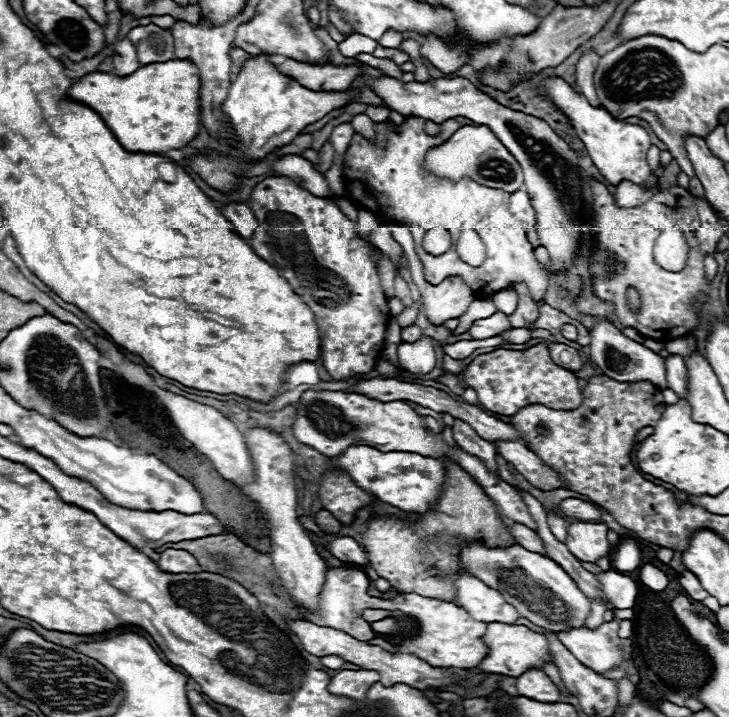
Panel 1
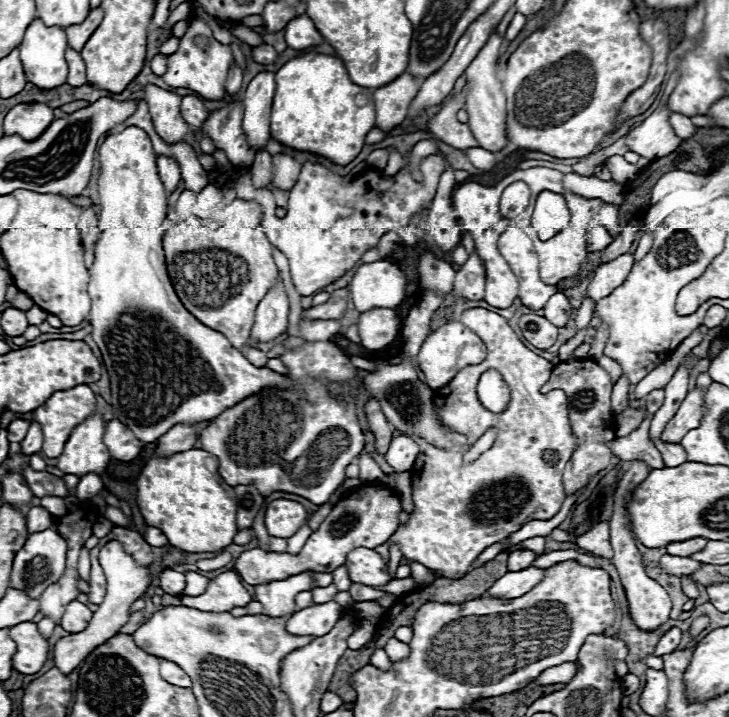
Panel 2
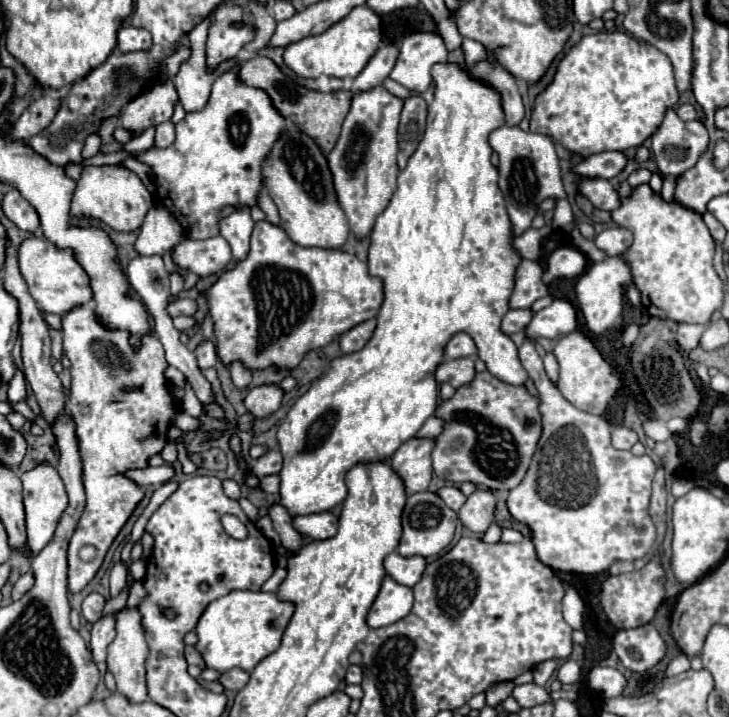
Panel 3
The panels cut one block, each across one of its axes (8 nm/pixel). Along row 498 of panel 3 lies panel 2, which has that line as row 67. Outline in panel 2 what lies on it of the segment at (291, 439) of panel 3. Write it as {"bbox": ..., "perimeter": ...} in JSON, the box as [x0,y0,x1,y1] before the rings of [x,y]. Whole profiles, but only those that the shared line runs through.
{"bbox":[270,54,376,166],"perimeter":[[[302,54],[298,58],[292,58],[274,76],[276,76],[276,94],[272,102],[272,126],[270,126],[272,138],[292,150],[328,158],[338,166],[350,164],[360,154],[366,134],[374,128],[376,112],[374,112],[372,90],[352,84],[342,60],[338,56],[324,56],[324,54]]]}

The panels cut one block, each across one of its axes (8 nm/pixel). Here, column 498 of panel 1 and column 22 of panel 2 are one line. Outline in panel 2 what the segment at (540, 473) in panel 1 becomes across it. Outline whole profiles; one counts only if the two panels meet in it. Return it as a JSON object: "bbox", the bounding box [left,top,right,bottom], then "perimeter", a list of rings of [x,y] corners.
{"bbox":[20,424,42,456],"perimeter":[[[30,424],[30,430],[28,430],[26,438],[20,442],[20,446],[22,446],[24,456],[32,456],[42,450],[42,430],[38,424]]]}

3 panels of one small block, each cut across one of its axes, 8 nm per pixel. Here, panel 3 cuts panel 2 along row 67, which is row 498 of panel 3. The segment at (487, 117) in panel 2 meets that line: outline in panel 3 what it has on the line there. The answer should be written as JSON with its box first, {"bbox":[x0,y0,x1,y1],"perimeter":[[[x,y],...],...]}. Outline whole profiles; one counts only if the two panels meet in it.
{"bbox":[458,490,496,534],"perimeter":[[[478,490],[468,496],[466,504],[458,510],[462,524],[478,534],[484,534],[494,520],[496,510],[496,496],[490,490]]]}

